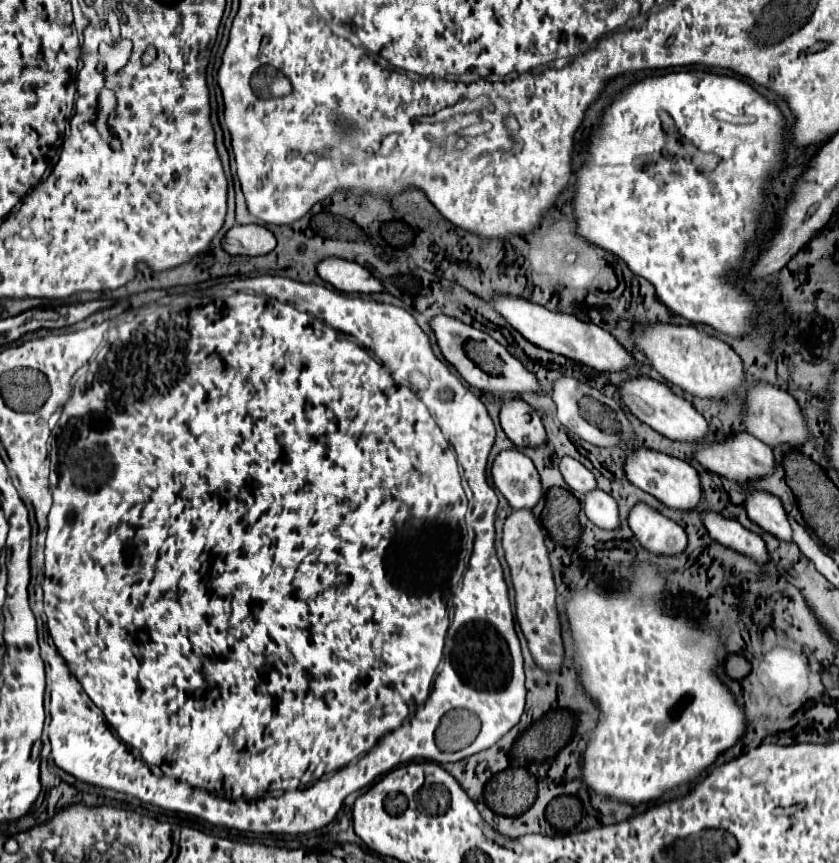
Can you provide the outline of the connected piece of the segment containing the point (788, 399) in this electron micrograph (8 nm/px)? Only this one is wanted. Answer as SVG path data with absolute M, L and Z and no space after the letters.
M755 383L751 387L751 391L747 395L745 427L747 427L747 433L759 437L769 447L787 445L791 449L799 449L811 435L807 417L803 415L795 397L791 397L787 391L775 389L773 385L767 385L767 383Z

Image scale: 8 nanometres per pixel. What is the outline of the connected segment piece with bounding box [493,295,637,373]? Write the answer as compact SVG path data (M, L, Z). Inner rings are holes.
M509 295L495 297L493 305L495 305L497 313L501 313L533 345L547 349L551 353L569 357L569 359L583 363L595 371L609 371L609 373L615 371L617 373L617 371L625 371L637 363L635 357L609 331L605 331L593 323L585 323L585 321L577 319L575 315L553 313L553 311L547 311L545 307L535 305L527 299L509 297Z

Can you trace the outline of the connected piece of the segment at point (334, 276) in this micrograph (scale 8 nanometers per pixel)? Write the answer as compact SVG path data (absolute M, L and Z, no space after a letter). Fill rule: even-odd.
M329 257L317 265L317 273L327 283L335 281L333 287L343 293L381 293L383 291L383 285L369 273L369 269L345 259Z

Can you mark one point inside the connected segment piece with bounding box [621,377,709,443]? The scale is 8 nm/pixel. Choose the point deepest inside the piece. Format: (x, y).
(674, 417)

